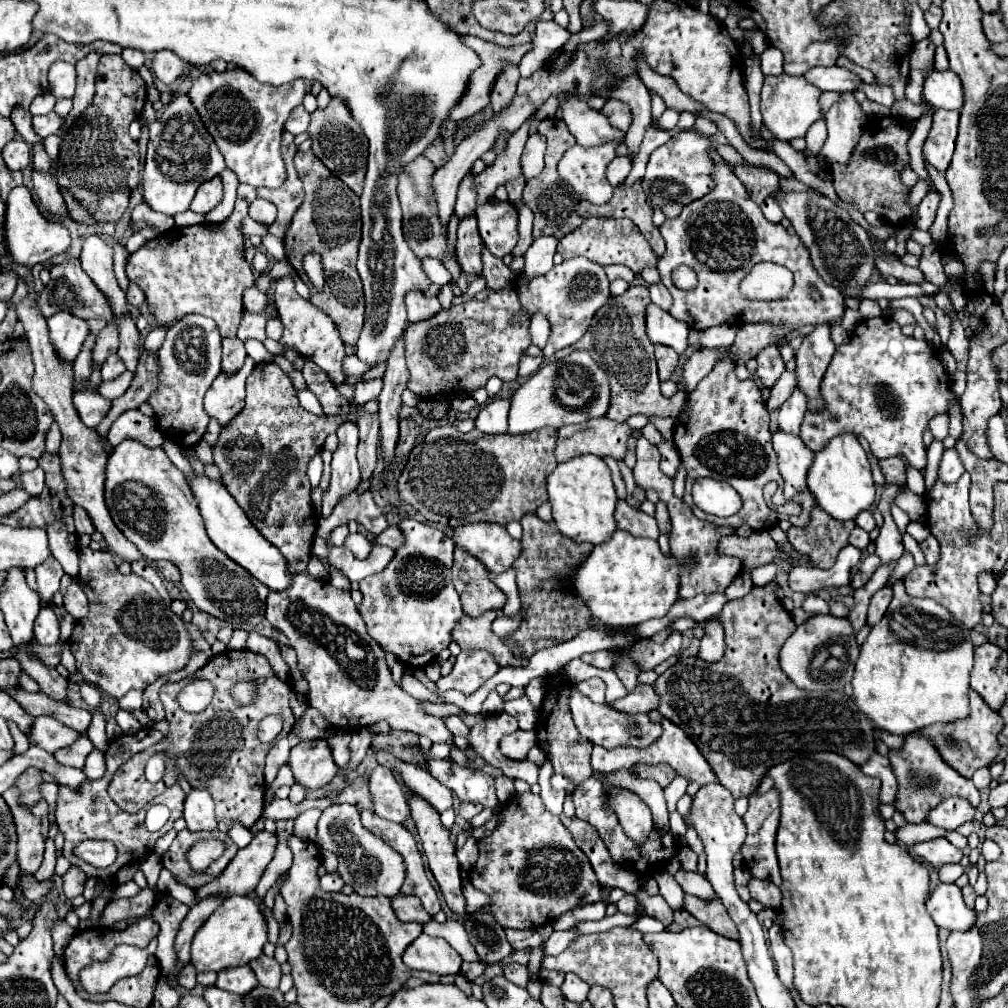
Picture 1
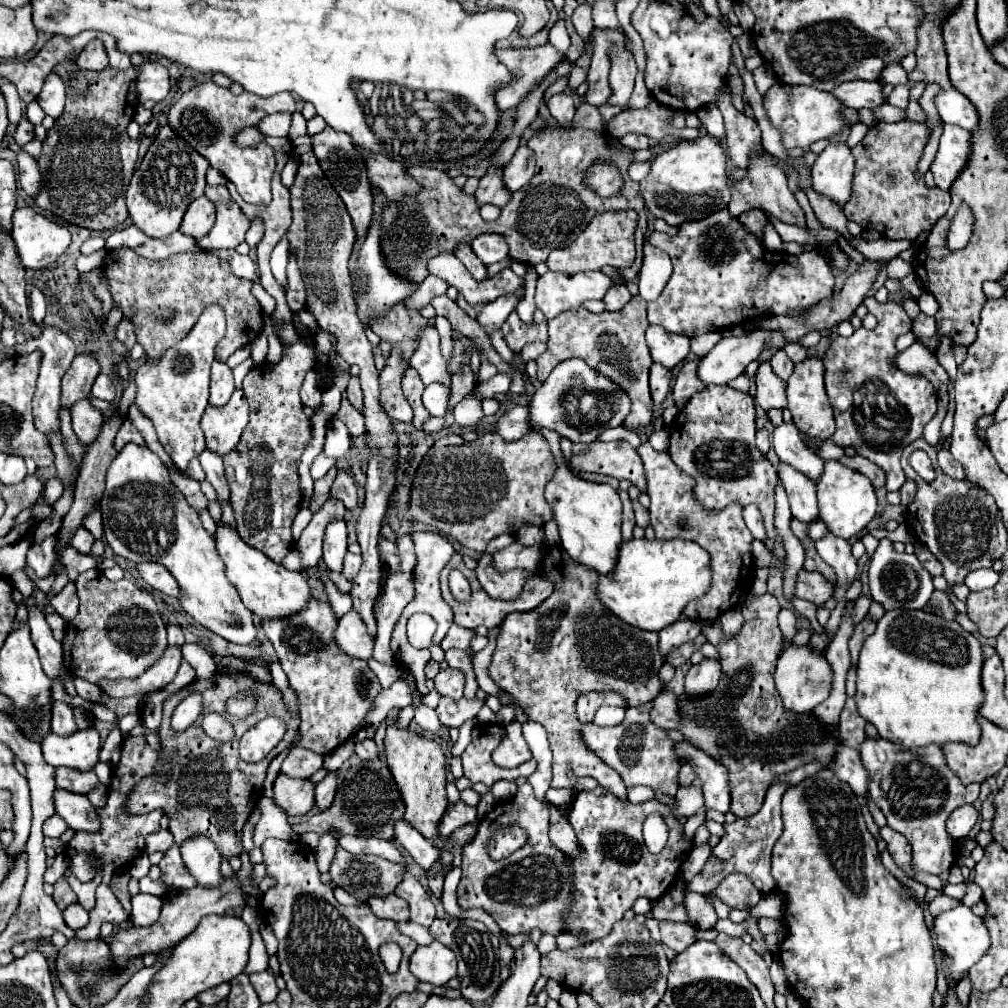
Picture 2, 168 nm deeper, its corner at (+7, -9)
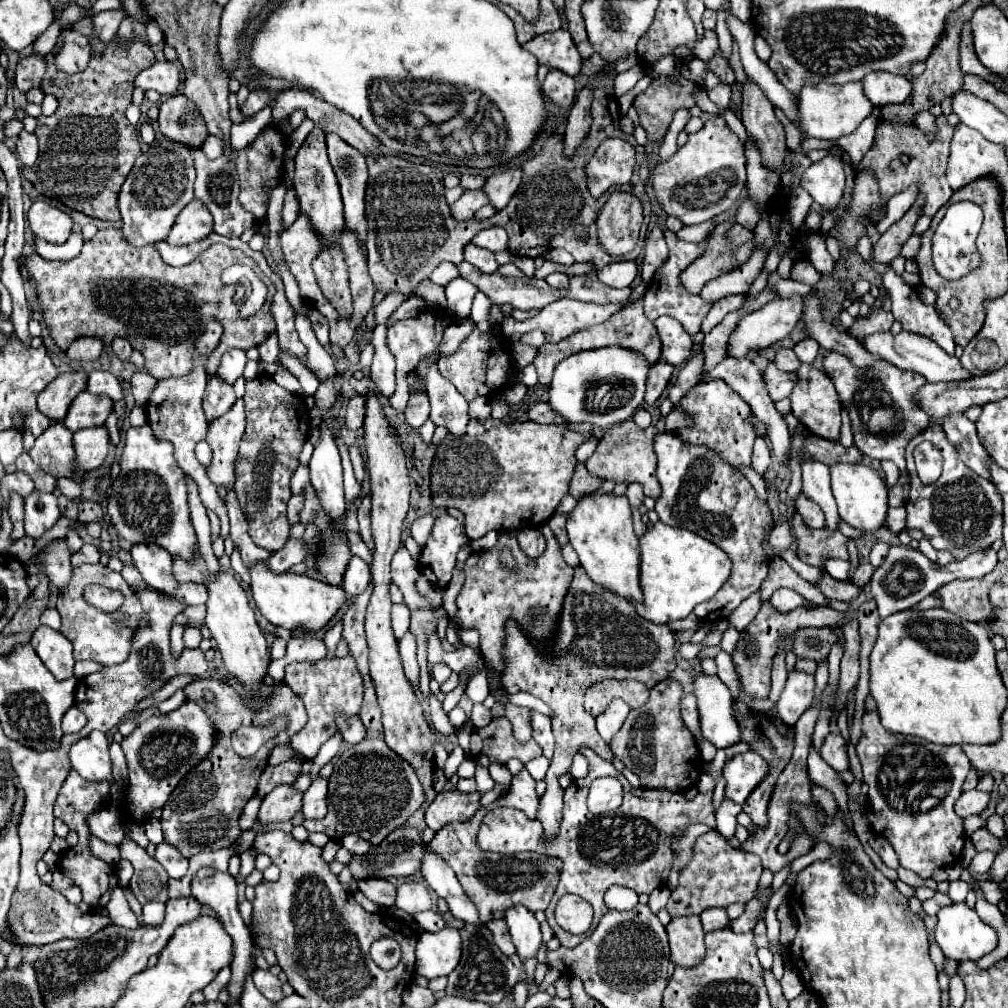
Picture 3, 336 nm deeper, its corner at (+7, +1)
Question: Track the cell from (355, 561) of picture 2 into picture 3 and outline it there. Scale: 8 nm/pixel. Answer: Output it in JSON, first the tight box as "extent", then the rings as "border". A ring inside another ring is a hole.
{"extent":[342,555,370,595],"border":[[[352,555],[352,559],[348,561],[348,567],[344,571],[344,579],[342,579],[342,589],[350,595],[356,595],[356,593],[362,593],[366,589],[370,581],[370,569],[368,565],[358,557],[358,555]]]}

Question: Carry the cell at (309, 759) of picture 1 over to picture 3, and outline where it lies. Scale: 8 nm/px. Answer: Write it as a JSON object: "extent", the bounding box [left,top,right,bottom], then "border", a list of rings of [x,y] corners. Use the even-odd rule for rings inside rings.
{"extent":[258,785,304,823],"border":[[[282,785],[274,787],[264,799],[258,813],[258,819],[262,823],[276,823],[276,821],[290,821],[298,811],[302,803],[304,793],[296,791],[294,785]]]}

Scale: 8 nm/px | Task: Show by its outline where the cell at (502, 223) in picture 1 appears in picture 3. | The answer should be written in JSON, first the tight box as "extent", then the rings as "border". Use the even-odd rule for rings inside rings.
{"extent":[472,227,508,253],"border":[[[490,227],[490,229],[480,231],[480,233],[472,239],[472,243],[478,245],[478,247],[488,249],[488,251],[492,251],[492,253],[496,253],[496,251],[506,249],[508,237],[506,237],[506,231],[504,231],[502,227]]]}

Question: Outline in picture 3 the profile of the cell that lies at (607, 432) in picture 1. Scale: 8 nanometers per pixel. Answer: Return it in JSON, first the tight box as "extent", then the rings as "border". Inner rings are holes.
{"extent":[586,419,660,497],"border":[[[632,419],[614,425],[598,443],[592,457],[586,461],[586,469],[598,477],[614,479],[614,481],[626,481],[626,483],[640,483],[644,487],[644,493],[650,497],[660,495],[660,483],[656,479],[656,455],[652,449],[652,439],[656,435],[656,429],[650,425],[648,429],[640,429]]]}

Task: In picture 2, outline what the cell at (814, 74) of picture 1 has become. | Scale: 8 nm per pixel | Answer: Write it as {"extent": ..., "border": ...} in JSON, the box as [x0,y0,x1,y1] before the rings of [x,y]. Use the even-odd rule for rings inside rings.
{"extent":[832,81,886,109],"border":[[[848,81],[844,85],[838,85],[832,93],[846,105],[854,109],[876,109],[886,103],[886,97],[882,93],[880,81]]]}

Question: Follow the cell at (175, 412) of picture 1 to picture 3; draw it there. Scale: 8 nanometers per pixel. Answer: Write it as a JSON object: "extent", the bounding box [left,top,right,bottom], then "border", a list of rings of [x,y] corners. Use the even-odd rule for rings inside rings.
{"extent":[146,319,228,537],"border":[[[210,319],[208,327],[204,329],[204,333],[200,335],[200,339],[196,341],[196,347],[194,347],[194,369],[184,377],[170,377],[170,379],[156,381],[156,387],[152,389],[150,399],[146,403],[146,415],[148,415],[148,423],[150,423],[156,439],[164,439],[164,441],[170,441],[174,445],[174,459],[176,459],[178,467],[198,483],[202,503],[220,517],[220,521],[222,521],[222,533],[220,535],[226,537],[228,535],[226,505],[220,499],[220,495],[216,491],[216,485],[208,479],[206,467],[200,465],[194,457],[194,447],[200,439],[204,439],[206,425],[208,425],[206,419],[204,419],[204,409],[202,409],[202,395],[204,395],[206,381],[208,381],[206,361],[208,361],[208,355],[216,349],[220,337],[222,337],[220,319]]]}

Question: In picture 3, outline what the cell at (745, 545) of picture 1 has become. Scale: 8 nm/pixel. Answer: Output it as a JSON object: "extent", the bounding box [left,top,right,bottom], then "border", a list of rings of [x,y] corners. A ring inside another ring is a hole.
{"extent":[814,573,860,602],"border":[[[822,573],[818,583],[814,583],[830,600],[850,602],[858,597],[860,589],[850,581],[838,581],[828,573]]]}

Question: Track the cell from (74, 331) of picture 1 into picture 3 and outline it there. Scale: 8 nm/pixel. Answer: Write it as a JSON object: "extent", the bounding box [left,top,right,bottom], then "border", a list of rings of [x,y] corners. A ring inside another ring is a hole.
{"extent":[30,423,74,477],"border":[[[50,423],[48,431],[44,431],[32,451],[30,457],[34,463],[52,477],[72,477],[74,471],[74,451],[72,451],[72,431],[64,427],[64,423]]]}

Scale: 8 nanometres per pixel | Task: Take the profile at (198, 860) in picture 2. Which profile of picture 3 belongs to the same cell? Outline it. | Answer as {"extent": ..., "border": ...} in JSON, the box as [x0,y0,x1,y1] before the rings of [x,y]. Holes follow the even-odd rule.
{"extent":[192,867,252,997],"border":[[[202,867],[196,871],[194,879],[192,879],[192,897],[196,897],[200,903],[212,907],[216,911],[216,917],[224,923],[228,935],[232,937],[234,941],[234,961],[230,965],[232,969],[232,979],[228,983],[228,991],[230,991],[230,997],[240,997],[242,993],[242,983],[244,983],[244,977],[248,975],[250,967],[252,967],[252,961],[250,961],[250,953],[252,953],[252,935],[248,931],[248,927],[244,925],[240,913],[238,913],[238,901],[236,901],[236,879],[228,873],[220,873],[212,867]]]}

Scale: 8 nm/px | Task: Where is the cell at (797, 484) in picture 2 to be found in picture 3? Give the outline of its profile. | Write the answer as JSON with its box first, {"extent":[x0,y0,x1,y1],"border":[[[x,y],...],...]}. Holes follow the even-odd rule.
{"extent":[796,493,824,529],"border":[[[798,493],[798,497],[796,497],[796,511],[802,515],[802,521],[808,527],[818,527],[818,529],[824,527],[824,513],[822,513],[822,509],[812,499],[808,499],[802,493]]]}

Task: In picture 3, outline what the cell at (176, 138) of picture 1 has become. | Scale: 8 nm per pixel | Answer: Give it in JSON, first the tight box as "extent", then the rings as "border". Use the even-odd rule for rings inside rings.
{"extent":[118,139,194,247],"border":[[[162,139],[144,151],[132,171],[128,173],[122,191],[118,195],[118,205],[122,213],[124,239],[136,247],[152,245],[166,239],[176,215],[194,199],[194,163],[192,149],[184,143],[172,143]]]}

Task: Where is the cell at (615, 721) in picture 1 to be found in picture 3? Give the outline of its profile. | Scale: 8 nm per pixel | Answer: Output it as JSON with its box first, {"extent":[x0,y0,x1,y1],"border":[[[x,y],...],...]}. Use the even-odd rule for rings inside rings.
{"extent":[608,679,700,791],"border":[[[664,679],[650,689],[650,699],[644,707],[632,709],[622,729],[612,737],[608,747],[612,753],[634,771],[646,789],[666,787],[670,791],[686,791],[696,785],[700,777],[700,753],[692,733],[684,727],[680,717],[682,687],[674,679]]]}

